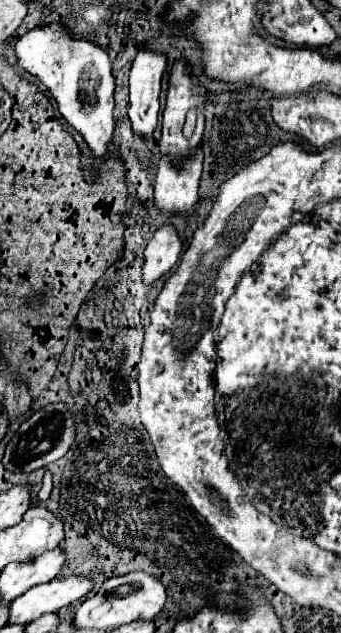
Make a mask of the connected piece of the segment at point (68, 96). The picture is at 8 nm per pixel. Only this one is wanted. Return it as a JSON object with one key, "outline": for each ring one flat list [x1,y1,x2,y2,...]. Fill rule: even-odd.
{"outline":[[52,21,48,25,36,25,34,29,20,35,16,41,16,57,18,67,38,75,38,79,58,101,60,115,82,135,82,139,92,149,92,155,102,159,108,153,106,145,114,135,114,77,108,53,96,43,76,39,64,23]]}

